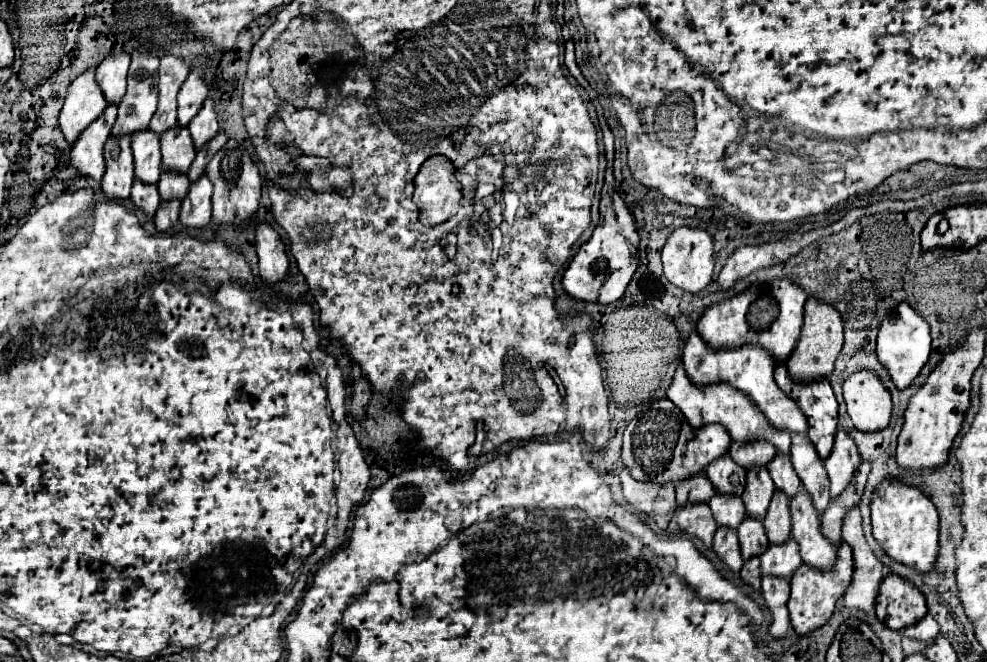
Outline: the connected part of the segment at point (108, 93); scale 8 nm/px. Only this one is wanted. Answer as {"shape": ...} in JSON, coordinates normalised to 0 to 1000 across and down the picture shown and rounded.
{"shape":[[[123,77],[123,80],[112,80],[100,101],[98,101],[98,125],[106,140],[106,150],[110,156],[121,156],[125,147],[125,137],[129,131],[129,104],[131,104],[133,83]]]}

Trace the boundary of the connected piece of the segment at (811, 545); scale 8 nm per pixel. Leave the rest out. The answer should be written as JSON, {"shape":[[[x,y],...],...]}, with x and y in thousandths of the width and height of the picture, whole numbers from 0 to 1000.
{"shape":[[[810,742],[799,754],[799,766],[801,766],[801,790],[803,790],[801,808],[810,820],[814,847],[830,860],[842,856],[842,850],[846,850],[848,844],[848,832],[844,820],[836,814],[832,805],[830,772],[826,769],[822,748],[818,748],[818,742]]]}

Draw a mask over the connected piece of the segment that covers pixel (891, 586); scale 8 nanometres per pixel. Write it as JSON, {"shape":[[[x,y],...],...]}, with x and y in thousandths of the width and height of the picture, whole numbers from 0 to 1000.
{"shape":[[[901,866],[895,875],[887,917],[889,932],[907,953],[917,950],[939,929],[935,896],[909,866]]]}

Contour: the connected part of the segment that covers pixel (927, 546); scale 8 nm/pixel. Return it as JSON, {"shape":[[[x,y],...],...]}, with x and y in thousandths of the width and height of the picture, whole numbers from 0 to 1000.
{"shape":[[[895,724],[882,748],[882,793],[884,811],[903,844],[929,863],[941,863],[947,853],[951,832],[951,778],[947,763],[933,745],[933,739],[911,724]]]}

